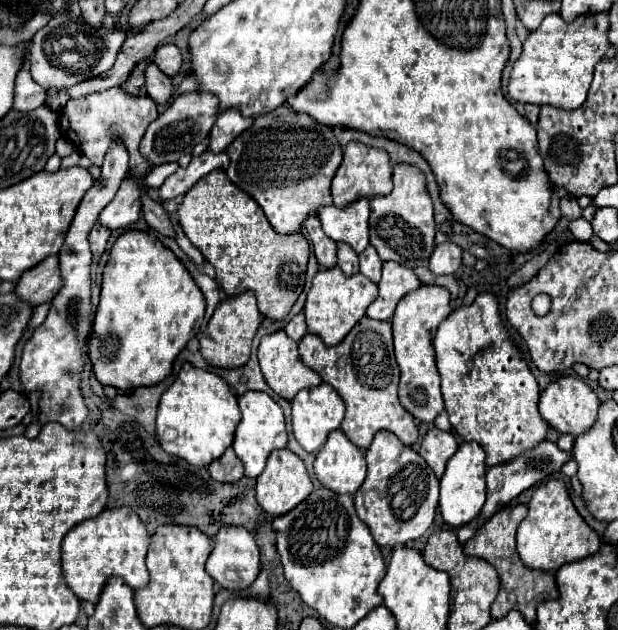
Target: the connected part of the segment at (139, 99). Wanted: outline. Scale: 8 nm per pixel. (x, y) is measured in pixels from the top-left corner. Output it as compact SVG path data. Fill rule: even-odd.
M115 86L105 92L95 92L69 100L61 110L61 134L95 166L103 164L109 142L121 138L129 150L129 174L139 178L141 174L145 174L145 170L149 170L149 162L145 162L145 158L141 158L139 154L139 142L147 126L157 118L157 114L157 104L149 96L131 96Z

